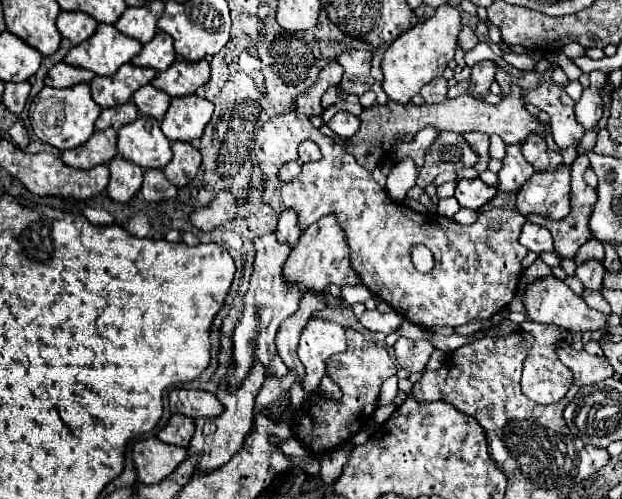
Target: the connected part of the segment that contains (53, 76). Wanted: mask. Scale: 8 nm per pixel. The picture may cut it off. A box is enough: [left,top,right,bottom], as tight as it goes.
[46,63,94,89]

